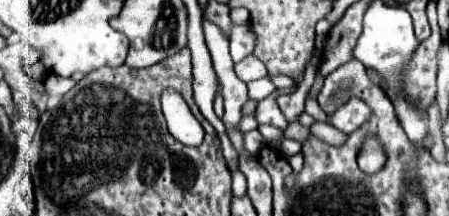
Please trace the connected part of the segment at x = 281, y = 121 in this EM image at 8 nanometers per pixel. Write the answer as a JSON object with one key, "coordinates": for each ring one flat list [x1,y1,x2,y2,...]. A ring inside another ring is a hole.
{"coordinates":[[295,83,293,87,289,89,275,90,267,99,263,99,257,103,257,121,259,123,269,123,281,131,287,131,289,127,289,121,285,119,285,115,277,109,276,99,282,94,291,94,296,91,299,83]]}

